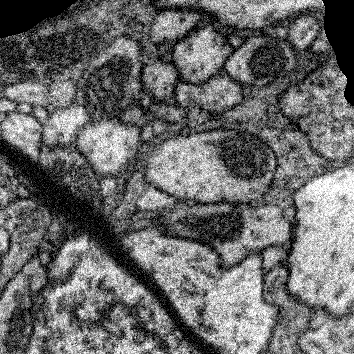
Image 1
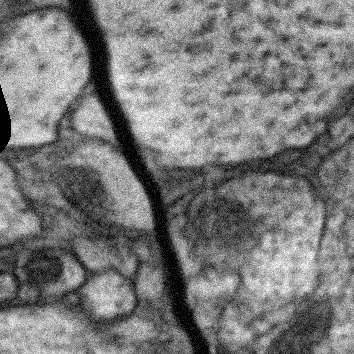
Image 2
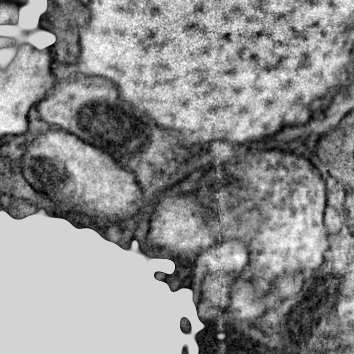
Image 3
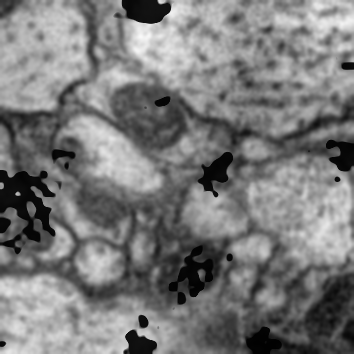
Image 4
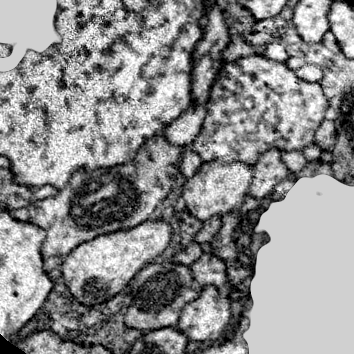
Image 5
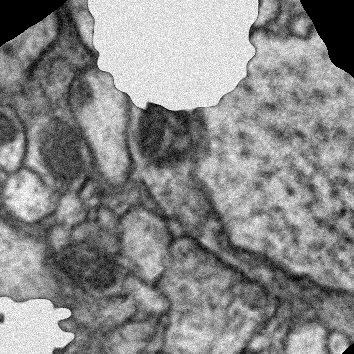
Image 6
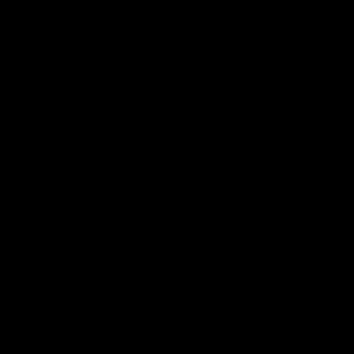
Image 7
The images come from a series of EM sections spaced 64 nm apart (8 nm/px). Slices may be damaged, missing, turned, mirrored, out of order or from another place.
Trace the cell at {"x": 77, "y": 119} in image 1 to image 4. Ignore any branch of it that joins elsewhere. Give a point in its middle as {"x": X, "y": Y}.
{"x": 256, "y": 247}

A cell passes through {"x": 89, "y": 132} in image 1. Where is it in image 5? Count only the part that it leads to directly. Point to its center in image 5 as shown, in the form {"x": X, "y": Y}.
{"x": 219, "y": 188}

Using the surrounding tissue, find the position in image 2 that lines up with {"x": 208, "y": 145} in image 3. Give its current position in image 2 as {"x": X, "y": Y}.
{"x": 200, "y": 168}

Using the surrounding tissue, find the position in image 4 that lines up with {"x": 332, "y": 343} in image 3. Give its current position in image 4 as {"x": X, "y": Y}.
{"x": 351, "y": 344}

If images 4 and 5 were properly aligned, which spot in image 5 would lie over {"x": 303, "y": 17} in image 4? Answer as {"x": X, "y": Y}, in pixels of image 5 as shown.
{"x": 94, "y": 19}

